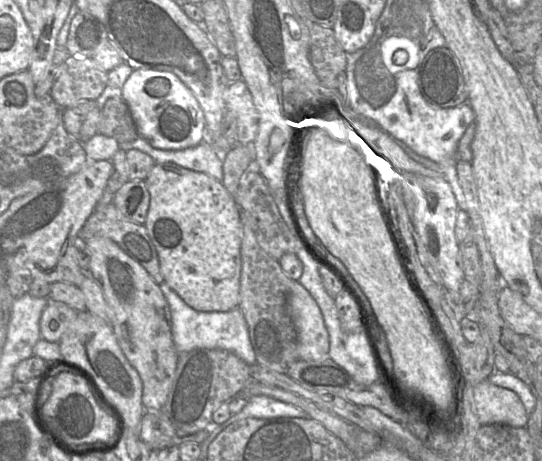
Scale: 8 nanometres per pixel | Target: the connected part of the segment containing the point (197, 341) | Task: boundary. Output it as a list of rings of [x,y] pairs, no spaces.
[[[166,282],[160,288],[169,304],[172,339],[179,354],[196,349],[221,349],[234,353],[249,365],[258,365],[244,314],[239,308],[227,312],[201,312],[190,307]]]

